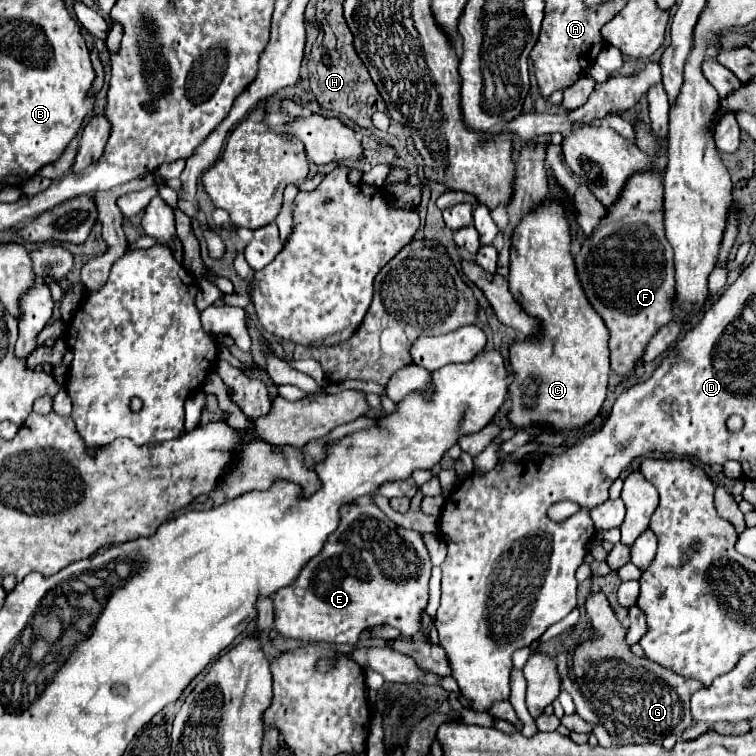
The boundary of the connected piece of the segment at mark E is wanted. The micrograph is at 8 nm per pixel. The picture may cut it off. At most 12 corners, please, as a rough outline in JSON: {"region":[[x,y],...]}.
{"region":[[376,504],[344,508],[298,582],[284,638],[350,644],[428,606],[430,554]]}

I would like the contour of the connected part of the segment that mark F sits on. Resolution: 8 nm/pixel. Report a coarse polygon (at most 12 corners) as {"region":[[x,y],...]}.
{"region":[[664,156],[634,176],[574,258],[626,376],[670,320]]}

